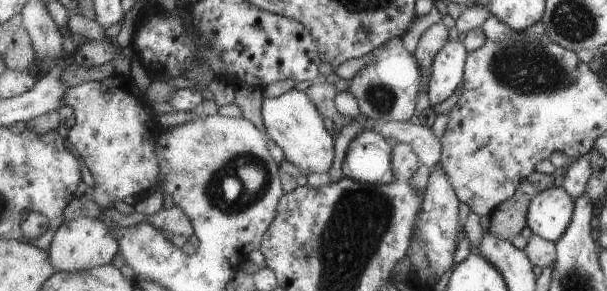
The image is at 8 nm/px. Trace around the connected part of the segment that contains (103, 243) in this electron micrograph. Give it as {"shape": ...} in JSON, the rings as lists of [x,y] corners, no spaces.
{"shape":[[[81,217],[77,220],[66,220],[56,232],[49,254],[56,272],[86,271],[112,263],[116,253],[121,251],[119,240],[114,235],[114,227],[108,227],[97,218]]]}

